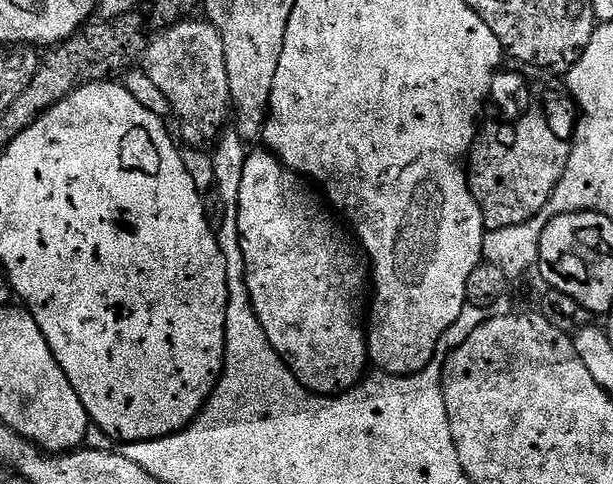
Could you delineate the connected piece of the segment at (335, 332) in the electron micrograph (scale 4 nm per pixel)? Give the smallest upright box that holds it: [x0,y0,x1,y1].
[237,148,369,396]

